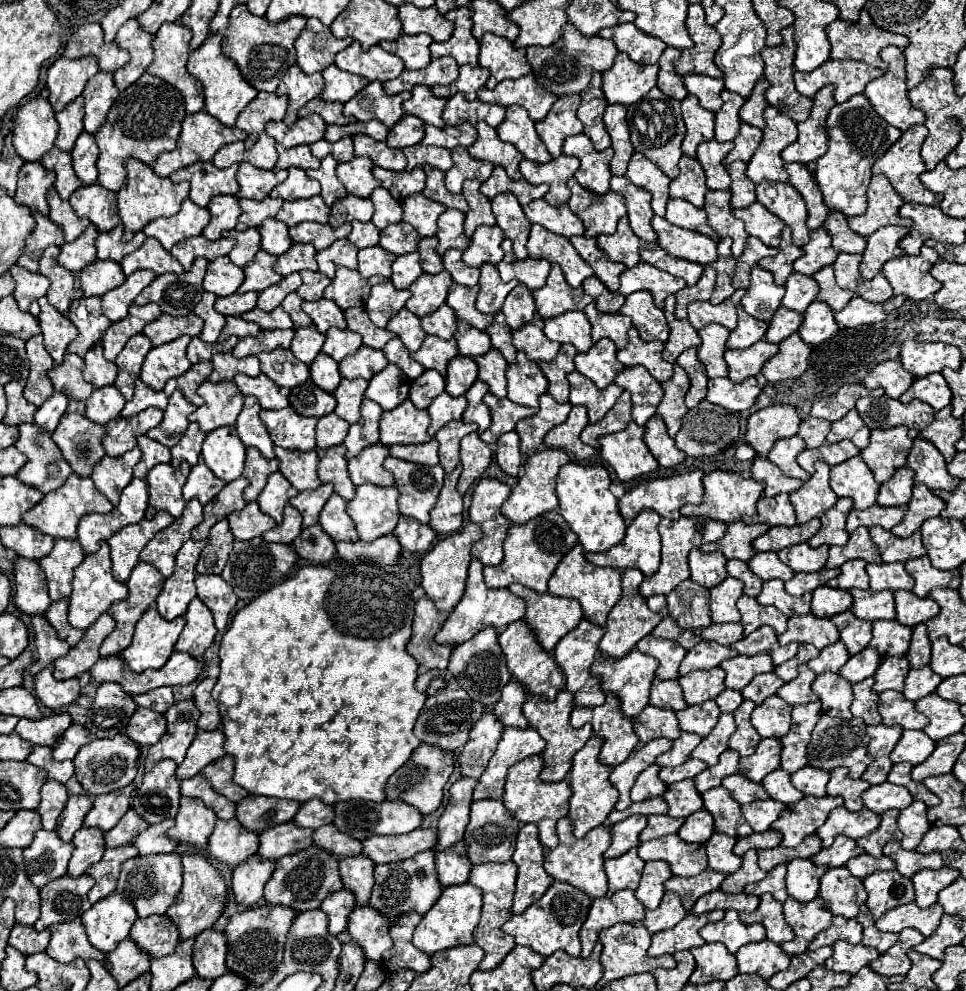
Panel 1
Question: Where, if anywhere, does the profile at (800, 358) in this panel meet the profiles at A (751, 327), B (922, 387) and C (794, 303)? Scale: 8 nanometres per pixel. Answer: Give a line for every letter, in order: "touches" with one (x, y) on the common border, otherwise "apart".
A: apart
B: apart
C: apart

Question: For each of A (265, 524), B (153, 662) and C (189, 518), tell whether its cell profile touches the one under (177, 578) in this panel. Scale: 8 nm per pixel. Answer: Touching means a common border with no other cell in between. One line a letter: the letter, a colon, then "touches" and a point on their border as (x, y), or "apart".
A: apart
B: touches (164, 617)
C: touches (175, 558)

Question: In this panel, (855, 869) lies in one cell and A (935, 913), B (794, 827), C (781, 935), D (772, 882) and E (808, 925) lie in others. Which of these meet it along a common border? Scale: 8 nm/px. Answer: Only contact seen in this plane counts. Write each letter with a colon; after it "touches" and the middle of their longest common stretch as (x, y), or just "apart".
A: apart
B: apart
C: apart
D: apart
E: apart

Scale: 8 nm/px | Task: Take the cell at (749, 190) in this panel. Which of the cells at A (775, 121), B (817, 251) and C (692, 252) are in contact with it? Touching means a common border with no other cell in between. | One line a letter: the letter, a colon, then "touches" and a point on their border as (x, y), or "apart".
A: touches (749, 177)
B: apart
C: apart

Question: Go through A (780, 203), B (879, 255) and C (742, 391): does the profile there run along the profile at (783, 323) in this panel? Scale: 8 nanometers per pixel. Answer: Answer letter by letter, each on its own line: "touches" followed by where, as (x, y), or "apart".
A: apart
B: apart
C: apart

